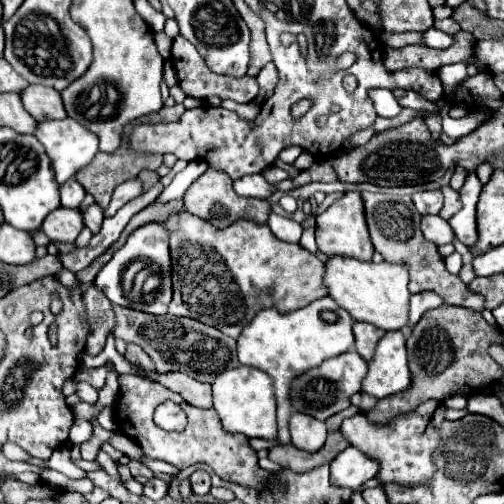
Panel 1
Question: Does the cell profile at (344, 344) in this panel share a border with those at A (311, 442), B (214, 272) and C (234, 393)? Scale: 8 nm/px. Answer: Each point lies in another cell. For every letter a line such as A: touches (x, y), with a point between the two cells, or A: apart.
A: touches (289, 429)
B: touches (278, 311)
C: touches (274, 392)

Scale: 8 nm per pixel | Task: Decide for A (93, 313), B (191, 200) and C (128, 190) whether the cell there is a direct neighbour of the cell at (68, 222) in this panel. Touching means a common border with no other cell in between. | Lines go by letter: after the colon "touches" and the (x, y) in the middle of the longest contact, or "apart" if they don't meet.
A: apart
B: apart
C: apart

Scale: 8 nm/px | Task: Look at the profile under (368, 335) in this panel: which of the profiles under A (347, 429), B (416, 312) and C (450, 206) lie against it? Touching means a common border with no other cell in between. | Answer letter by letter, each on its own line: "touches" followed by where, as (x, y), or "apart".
A: apart
B: apart
C: apart

